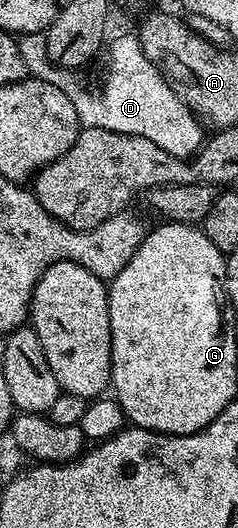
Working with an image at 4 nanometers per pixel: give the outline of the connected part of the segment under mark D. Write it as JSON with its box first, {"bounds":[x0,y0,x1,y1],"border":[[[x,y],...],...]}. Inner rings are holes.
{"bounds":[18,32,205,159],"border":[[[24,32],[18,41],[28,77],[57,86],[73,104],[83,128],[113,130],[114,133],[147,138],[169,154],[183,159],[192,157],[202,147],[205,134],[201,132],[203,128],[198,117],[169,86],[155,63],[144,54],[136,33],[121,34],[108,43],[101,87],[83,84],[80,73],[58,67],[51,61],[44,33]]]}

